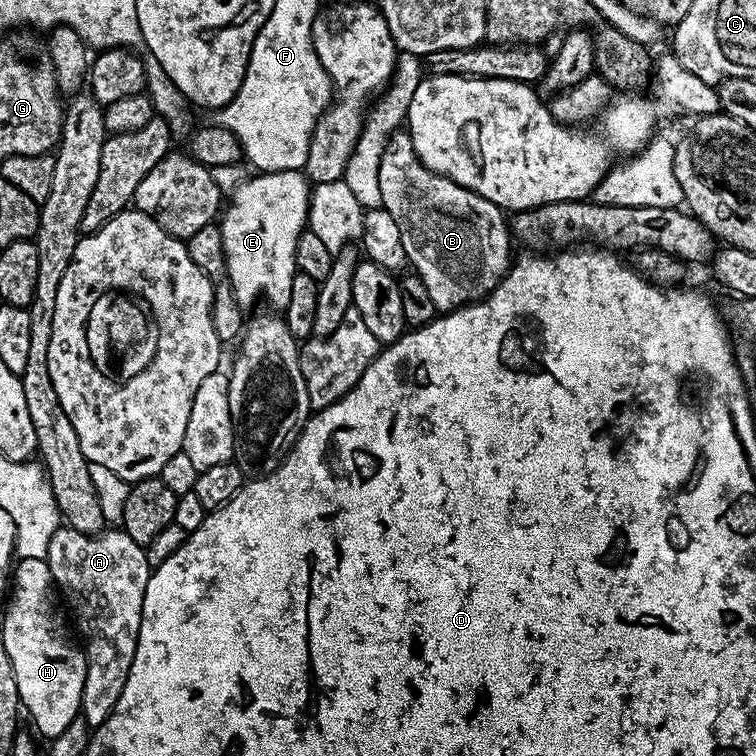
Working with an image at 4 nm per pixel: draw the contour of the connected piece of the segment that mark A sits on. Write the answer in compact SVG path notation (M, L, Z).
M61 526L50 538L46 559L52 583L66 608L68 603L70 616L72 611L75 631L78 636L80 631L79 639L88 658L80 716L89 729L95 730L110 718L110 710L114 710L134 662L142 622L142 598L150 575L148 553L145 545L134 542L122 530L105 530L91 536Z

